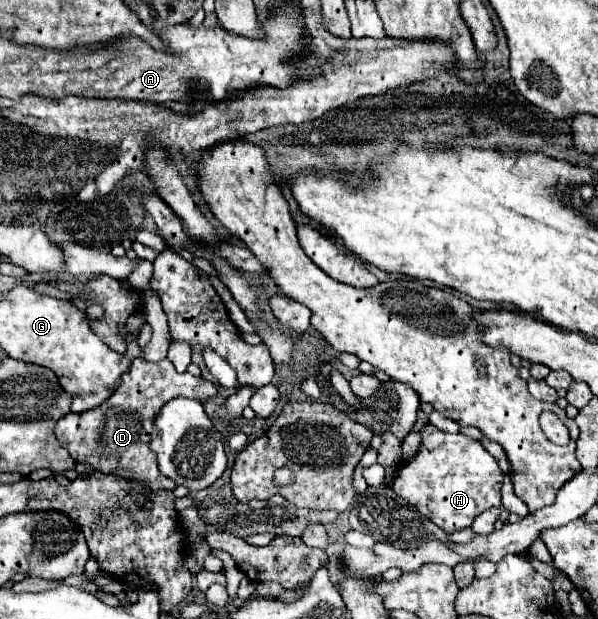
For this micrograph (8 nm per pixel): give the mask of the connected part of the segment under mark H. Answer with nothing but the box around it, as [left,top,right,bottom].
[392,424,502,532]

